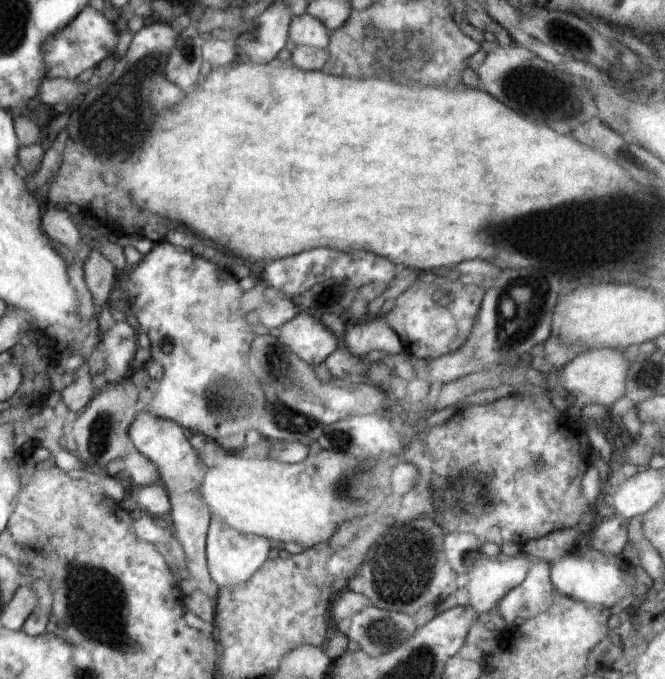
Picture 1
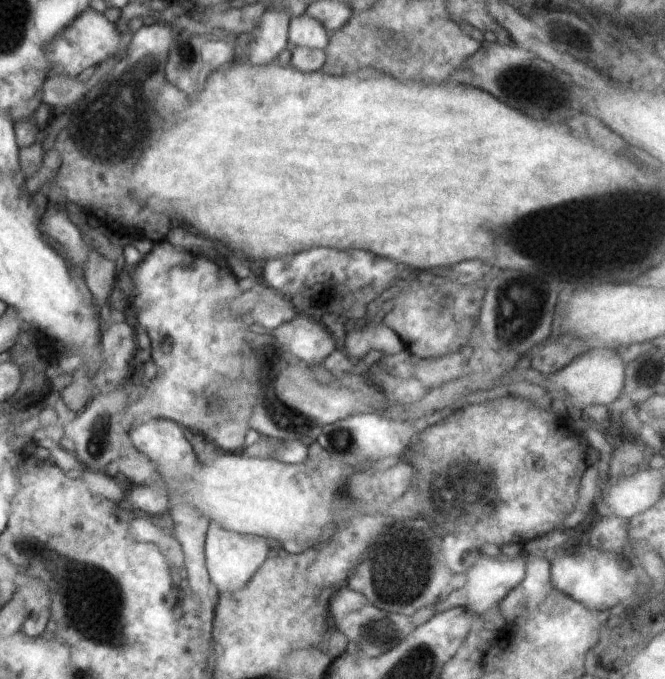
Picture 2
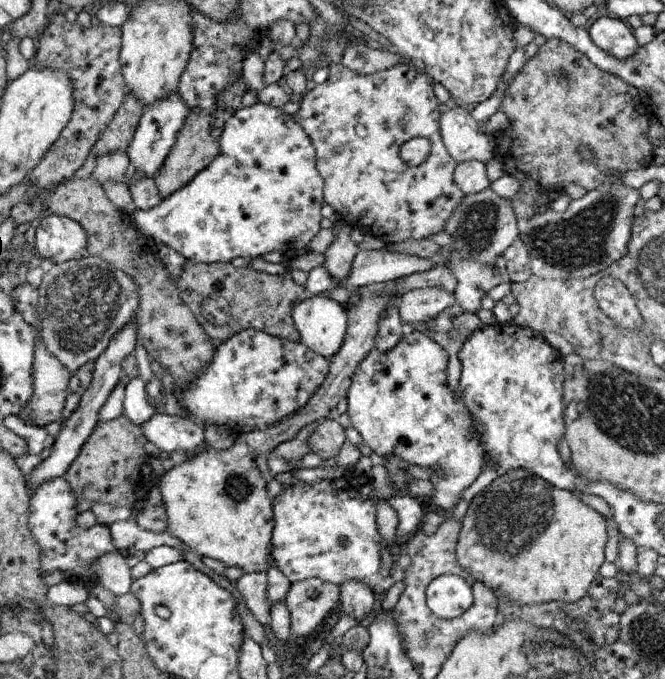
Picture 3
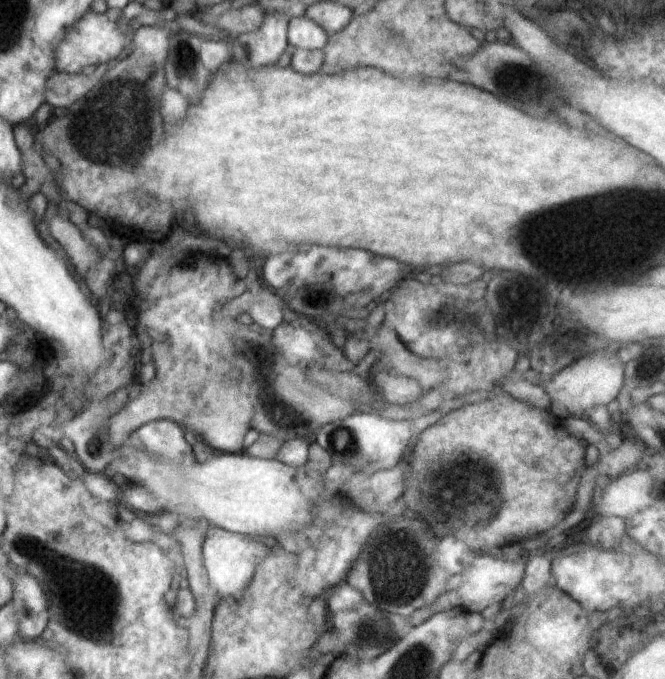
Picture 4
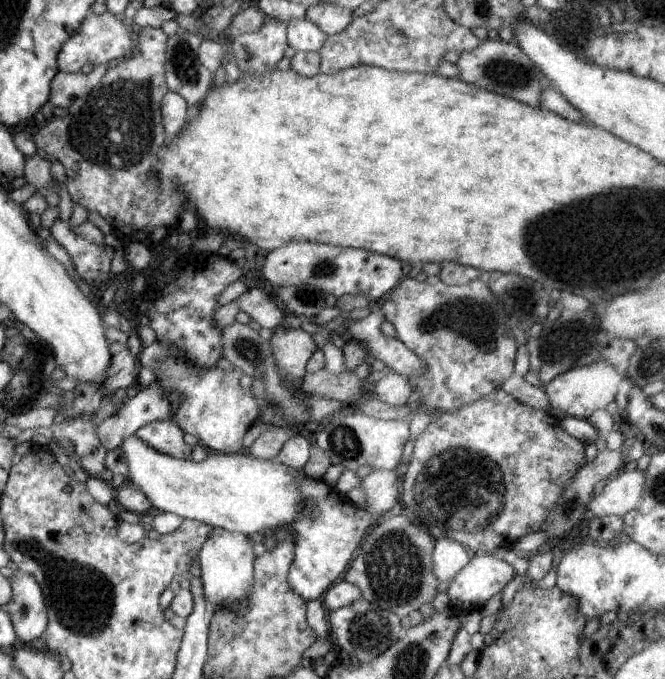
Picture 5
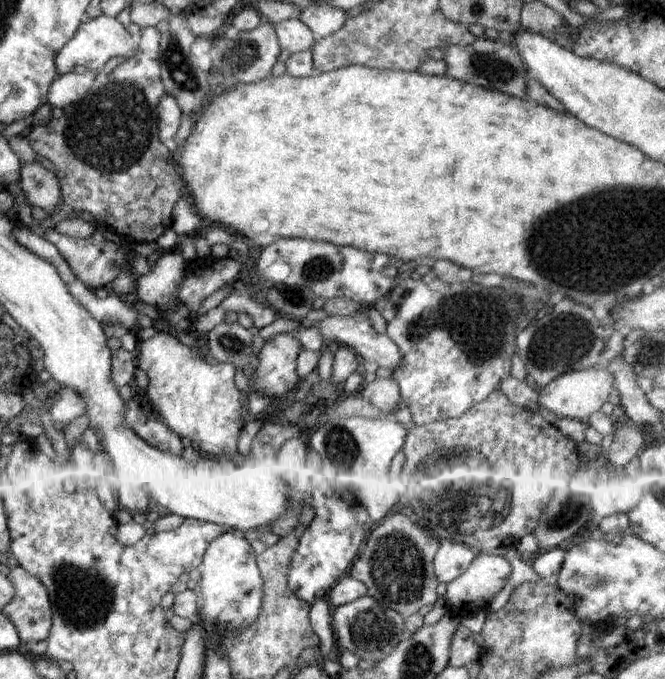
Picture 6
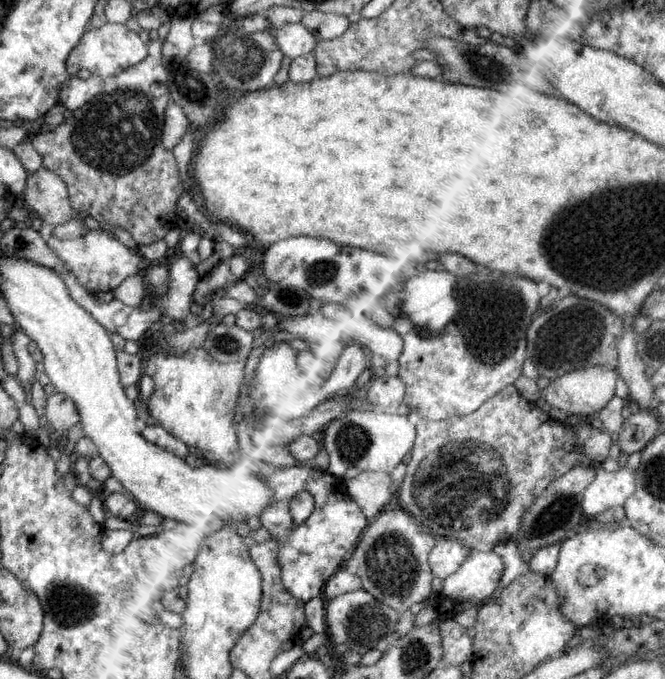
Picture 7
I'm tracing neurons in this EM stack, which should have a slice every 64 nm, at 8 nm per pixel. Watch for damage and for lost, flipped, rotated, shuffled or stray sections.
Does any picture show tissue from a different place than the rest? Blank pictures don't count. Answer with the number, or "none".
3

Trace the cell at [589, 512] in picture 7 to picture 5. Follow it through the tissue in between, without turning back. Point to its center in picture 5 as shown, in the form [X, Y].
[624, 494]

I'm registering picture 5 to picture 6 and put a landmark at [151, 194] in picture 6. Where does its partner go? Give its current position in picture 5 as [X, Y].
[157, 194]

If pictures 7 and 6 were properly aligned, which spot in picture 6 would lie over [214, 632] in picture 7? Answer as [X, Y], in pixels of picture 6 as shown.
[217, 636]

